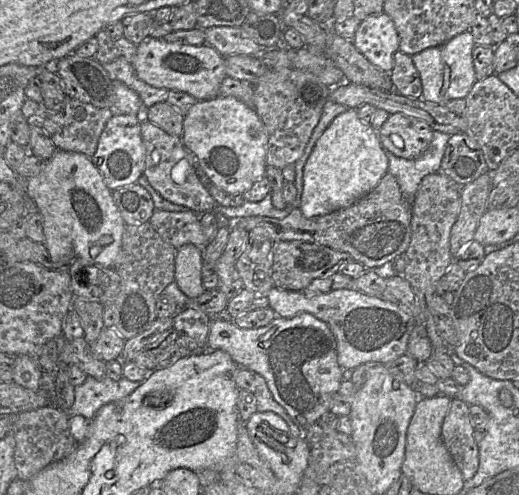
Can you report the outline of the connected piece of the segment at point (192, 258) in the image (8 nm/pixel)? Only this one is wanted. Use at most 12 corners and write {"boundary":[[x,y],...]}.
{"boundary":[[193,244],[178,249],[175,281],[191,300],[202,285],[202,251]]}

